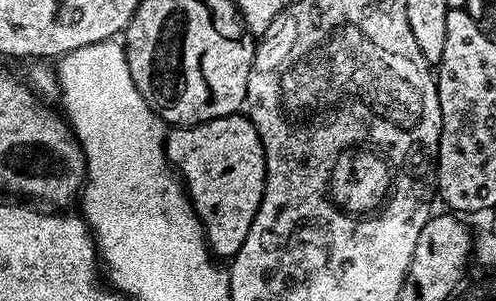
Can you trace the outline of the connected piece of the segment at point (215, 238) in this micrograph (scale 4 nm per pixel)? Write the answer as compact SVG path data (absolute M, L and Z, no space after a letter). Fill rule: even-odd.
M236 113L226 115L220 119L214 119L208 123L196 123L193 127L175 127L168 130L165 135L165 150L167 153L167 162L181 176L182 182L185 184L186 194L189 196L192 207L195 208L195 214L199 217L199 222L203 224L203 233L207 236L210 250L214 252L220 260L230 260L239 250L241 245L245 245L245 237L249 233L249 229L253 225L253 217L257 213L259 203L263 200L263 181L267 178L267 161L263 158L263 142L259 140L257 129L251 123L251 120L242 114Z

